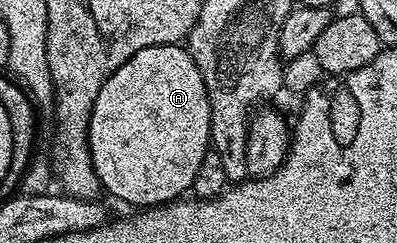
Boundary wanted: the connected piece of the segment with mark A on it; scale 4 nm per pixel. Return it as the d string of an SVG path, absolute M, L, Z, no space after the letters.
M182 44L178 45L158 45L157 47L145 47L133 55L97 91L97 99L93 103L93 111L89 119L87 128L87 146L91 149L91 162L97 171L97 179L104 190L107 189L119 201L124 201L131 207L154 207L156 205L166 205L168 201L182 198L190 190L193 179L197 179L197 171L201 167L201 159L209 152L211 143L211 108L209 107L209 95L205 91L205 79L201 79L201 71L197 71L197 63L193 63L190 53Z

